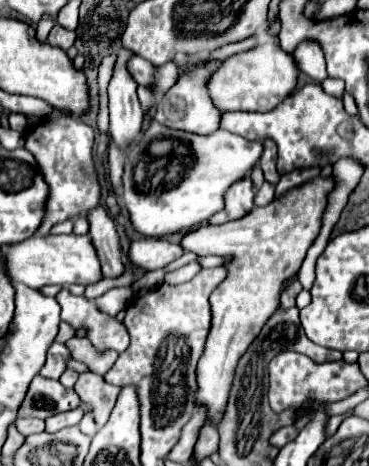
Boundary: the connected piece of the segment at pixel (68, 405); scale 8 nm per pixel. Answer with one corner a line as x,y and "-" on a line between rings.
33,378
29,386
29,394
25,396
25,402
21,404
19,416
35,416
35,418
49,418
59,412
75,410
81,406
81,398
75,390
65,388
59,380
47,380
47,378

